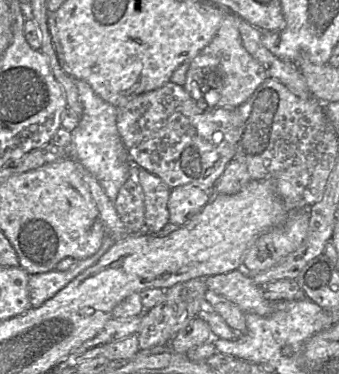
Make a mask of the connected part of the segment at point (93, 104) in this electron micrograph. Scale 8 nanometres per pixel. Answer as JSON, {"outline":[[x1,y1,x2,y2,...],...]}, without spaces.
{"outline":[[77,81,77,89,82,114,78,126,72,132,70,155,98,180,106,195,114,202,119,189,129,177,134,176,134,170,138,167,132,164,119,134,116,107,98,96,84,81]]}

